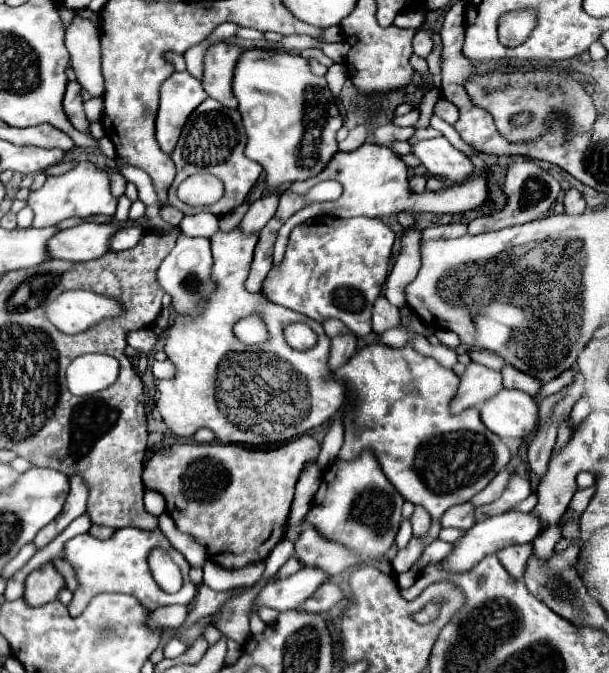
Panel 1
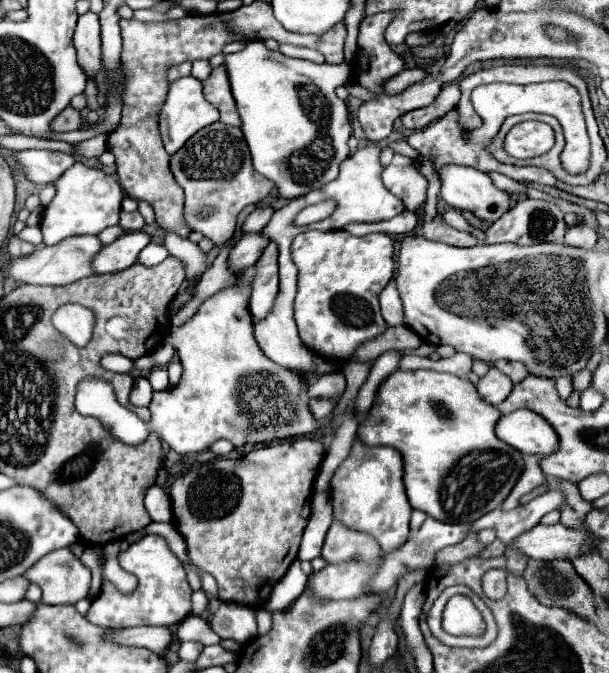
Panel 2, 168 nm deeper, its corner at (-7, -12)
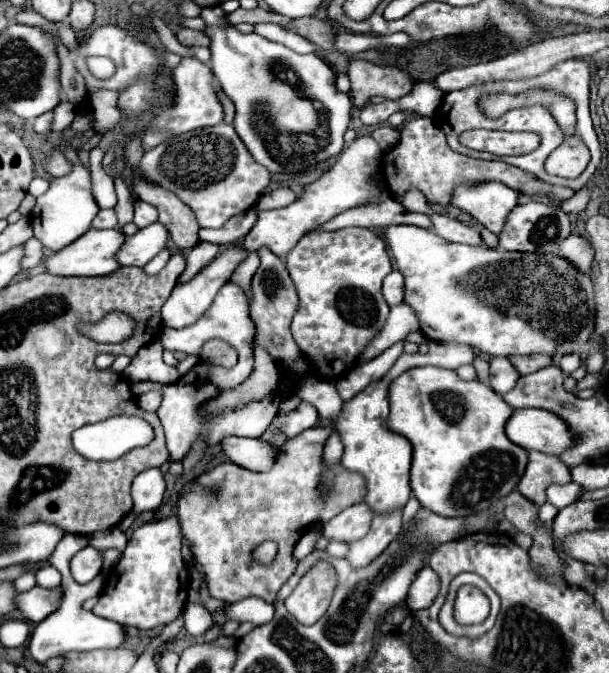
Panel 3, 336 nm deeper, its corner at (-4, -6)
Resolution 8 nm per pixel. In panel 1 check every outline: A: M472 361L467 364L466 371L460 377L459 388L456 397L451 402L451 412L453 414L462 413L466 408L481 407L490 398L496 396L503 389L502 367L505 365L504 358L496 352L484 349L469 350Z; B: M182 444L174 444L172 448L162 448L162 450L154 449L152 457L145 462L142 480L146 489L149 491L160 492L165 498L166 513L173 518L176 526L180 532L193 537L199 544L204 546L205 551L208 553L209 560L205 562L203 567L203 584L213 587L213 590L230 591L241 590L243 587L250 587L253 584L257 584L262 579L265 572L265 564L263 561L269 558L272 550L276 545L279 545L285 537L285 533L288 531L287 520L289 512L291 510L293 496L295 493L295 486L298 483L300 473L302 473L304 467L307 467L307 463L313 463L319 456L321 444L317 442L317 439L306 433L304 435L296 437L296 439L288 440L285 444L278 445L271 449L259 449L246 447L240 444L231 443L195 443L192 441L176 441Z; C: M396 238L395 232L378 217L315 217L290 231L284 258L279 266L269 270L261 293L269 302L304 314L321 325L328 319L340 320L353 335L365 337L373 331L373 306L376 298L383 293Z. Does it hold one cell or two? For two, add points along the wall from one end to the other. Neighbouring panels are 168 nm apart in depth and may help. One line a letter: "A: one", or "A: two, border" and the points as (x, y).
A: two, border (472, 361), (486, 365), (500, 371)
B: two, border (209, 560), (226, 569), (236, 569), (249, 563), (262, 562)
C: one

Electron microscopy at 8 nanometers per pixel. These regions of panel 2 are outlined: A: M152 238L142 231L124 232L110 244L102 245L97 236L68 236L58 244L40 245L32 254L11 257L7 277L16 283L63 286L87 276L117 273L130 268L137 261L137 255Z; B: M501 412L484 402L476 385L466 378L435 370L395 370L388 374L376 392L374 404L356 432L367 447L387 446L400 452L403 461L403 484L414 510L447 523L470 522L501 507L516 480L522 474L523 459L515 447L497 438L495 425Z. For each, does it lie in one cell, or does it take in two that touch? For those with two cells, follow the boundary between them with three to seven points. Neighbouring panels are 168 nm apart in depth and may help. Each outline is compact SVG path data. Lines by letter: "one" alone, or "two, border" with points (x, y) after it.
A: two, border (102, 245), (90, 259), (90, 268), (94, 274)
B: one

